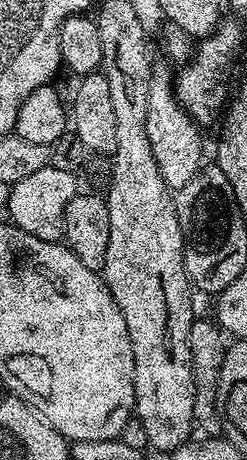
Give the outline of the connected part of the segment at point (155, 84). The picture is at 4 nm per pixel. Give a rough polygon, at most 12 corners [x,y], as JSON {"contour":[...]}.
{"contour":[[153,66],[146,137],[162,181],[201,169],[201,128],[176,102],[174,75]]}

